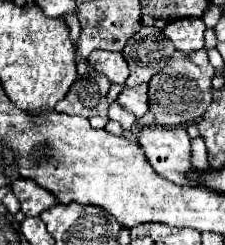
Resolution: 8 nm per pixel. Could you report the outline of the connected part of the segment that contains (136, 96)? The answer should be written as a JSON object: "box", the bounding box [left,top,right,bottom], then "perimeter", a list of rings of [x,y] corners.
{"box":[119,83,149,117],"perimeter":[[[143,83],[139,87],[125,87],[119,95],[119,103],[129,109],[135,117],[143,117],[149,109],[149,97],[147,97],[147,91],[149,91],[149,85]]]}

